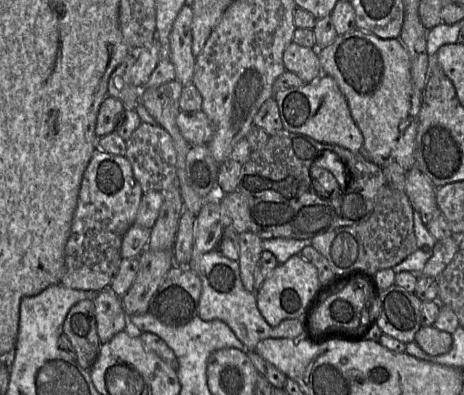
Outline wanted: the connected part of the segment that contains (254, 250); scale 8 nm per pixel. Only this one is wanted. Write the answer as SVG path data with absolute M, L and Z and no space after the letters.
M251 231L238 234L240 277L247 291L254 291L255 268L264 250L262 241Z

